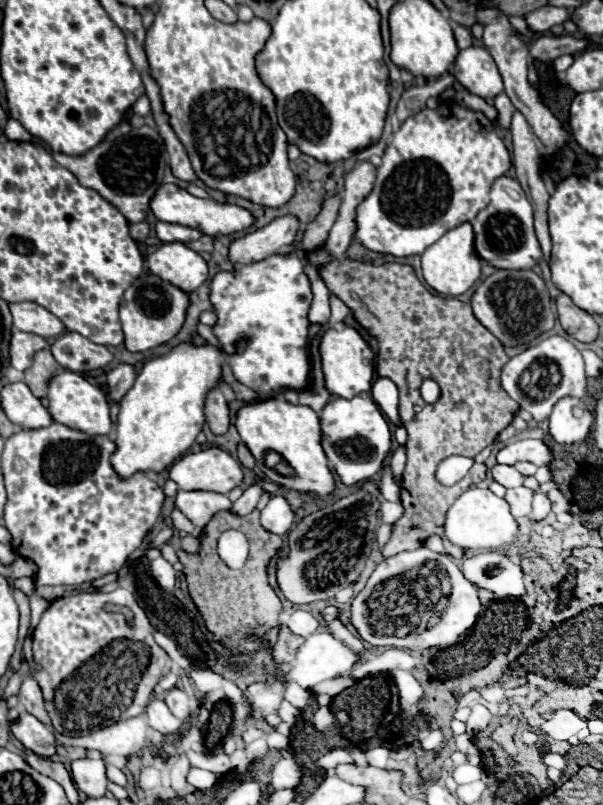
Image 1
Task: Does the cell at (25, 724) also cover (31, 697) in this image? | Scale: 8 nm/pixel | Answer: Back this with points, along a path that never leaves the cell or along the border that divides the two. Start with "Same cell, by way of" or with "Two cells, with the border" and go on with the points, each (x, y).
Two cells, with the border (20, 708), (30, 712), (33, 716), (36, 716), (36, 719), (41, 720), (47, 728), (52, 729)

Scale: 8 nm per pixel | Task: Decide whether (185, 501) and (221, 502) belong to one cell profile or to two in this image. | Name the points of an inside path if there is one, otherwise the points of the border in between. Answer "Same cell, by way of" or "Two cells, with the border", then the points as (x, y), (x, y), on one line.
Same cell, by way of (190, 498)

